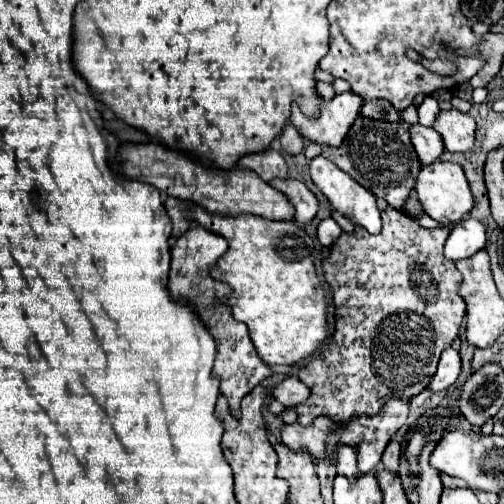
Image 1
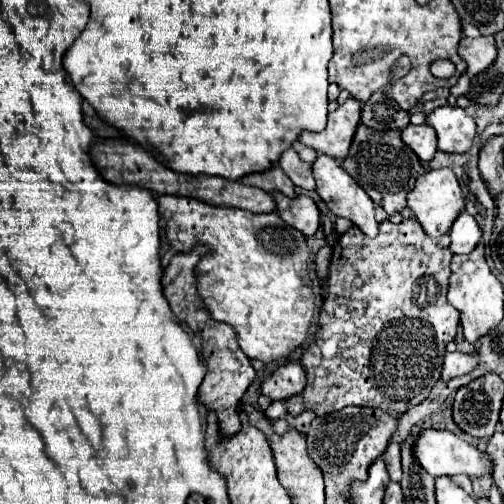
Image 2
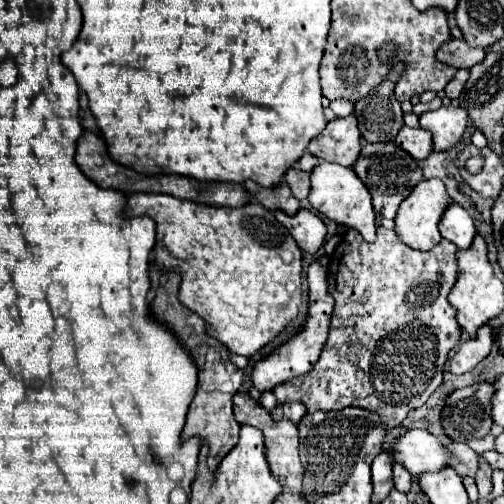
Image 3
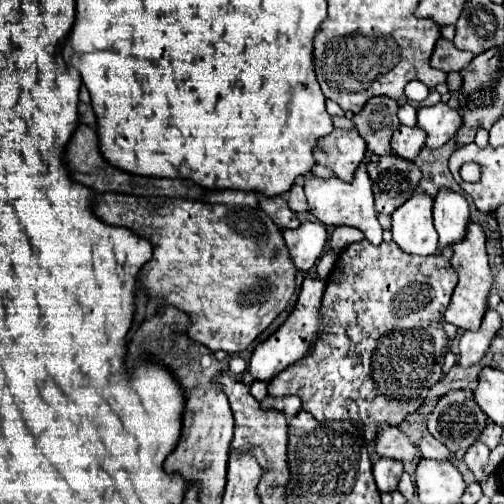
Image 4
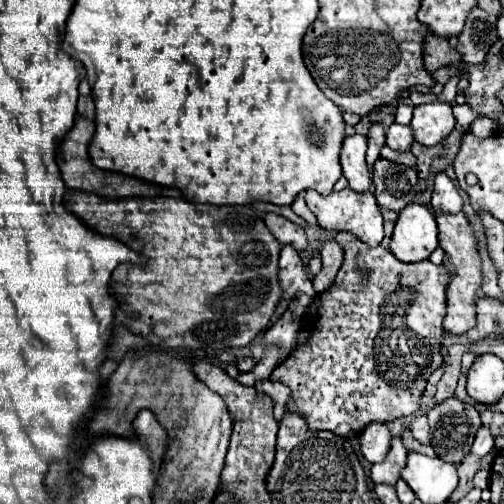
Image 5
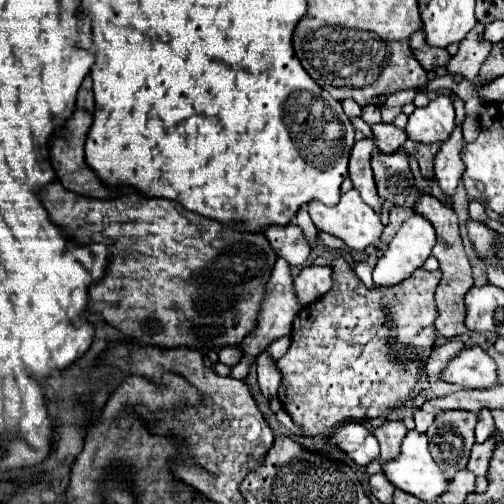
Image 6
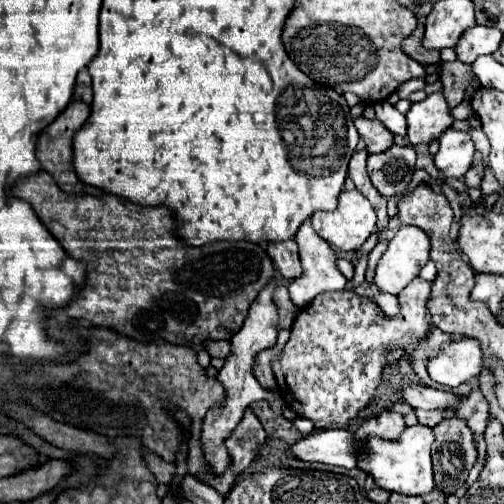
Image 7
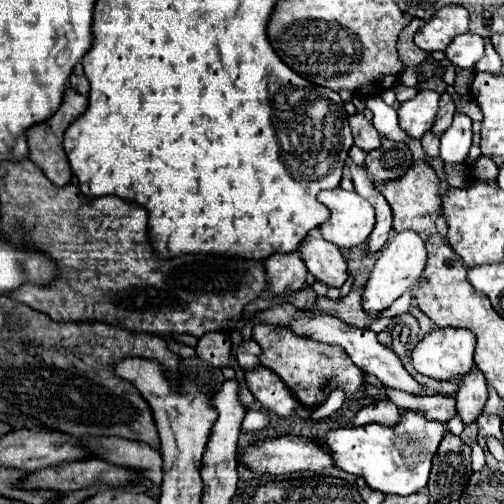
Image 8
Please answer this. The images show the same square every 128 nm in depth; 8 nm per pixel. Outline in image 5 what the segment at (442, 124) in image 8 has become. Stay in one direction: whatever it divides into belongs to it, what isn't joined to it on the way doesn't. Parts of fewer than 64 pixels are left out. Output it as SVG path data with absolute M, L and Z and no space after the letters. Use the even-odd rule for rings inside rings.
M474 8L466 20L464 32L458 36L456 50L462 54L464 64L478 66L484 62L486 52L498 40L496 16L490 16L482 8Z

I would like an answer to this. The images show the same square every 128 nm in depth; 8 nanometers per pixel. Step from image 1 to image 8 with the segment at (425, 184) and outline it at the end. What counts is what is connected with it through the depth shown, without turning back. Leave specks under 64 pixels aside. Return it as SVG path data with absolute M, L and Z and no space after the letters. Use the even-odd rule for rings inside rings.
M406 230L390 238L364 286L364 294L362 294L364 312L368 312L370 316L376 316L382 310L386 310L396 298L400 298L408 288L412 288L418 282L420 274L424 272L424 264L426 264L426 246L416 232Z

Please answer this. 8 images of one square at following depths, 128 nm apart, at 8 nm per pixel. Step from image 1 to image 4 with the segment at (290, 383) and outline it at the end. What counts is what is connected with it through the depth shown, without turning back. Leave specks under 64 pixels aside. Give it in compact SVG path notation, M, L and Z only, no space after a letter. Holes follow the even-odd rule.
M306 278L302 282L302 290L298 294L298 302L294 306L294 310L290 312L290 316L286 318L286 322L274 332L270 334L270 338L266 338L264 342L260 342L250 358L248 364L248 372L256 378L256 380L264 380L270 382L272 376L276 376L278 372L282 372L284 368L288 368L290 364L294 364L296 360L304 358L310 344L318 338L318 330L320 330L320 304L322 304L322 294L324 294L326 282L318 280L318 278Z

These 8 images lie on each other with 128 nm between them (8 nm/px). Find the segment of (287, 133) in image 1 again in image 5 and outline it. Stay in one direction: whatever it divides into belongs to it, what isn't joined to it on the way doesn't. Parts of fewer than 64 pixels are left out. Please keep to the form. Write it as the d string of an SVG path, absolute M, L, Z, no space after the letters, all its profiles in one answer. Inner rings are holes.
M300 194L300 196L294 200L292 210L294 210L294 214L298 214L298 216L300 216L302 220L306 220L308 224L316 224L316 216L312 216L310 208L306 206L306 202L304 202L304 194Z

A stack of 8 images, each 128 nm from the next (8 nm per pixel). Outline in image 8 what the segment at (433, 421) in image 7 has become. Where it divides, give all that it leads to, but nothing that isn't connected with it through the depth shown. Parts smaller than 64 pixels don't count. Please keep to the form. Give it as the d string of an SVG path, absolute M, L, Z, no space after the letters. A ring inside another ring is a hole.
M364 386L364 394L366 396L376 396L380 390L384 390L386 394L392 394L392 402L398 408L412 408L412 410L420 410L426 414L426 418L430 420L440 420L440 422L448 422L452 416L456 416L456 402L452 396L412 396L400 390L390 390L388 386Z

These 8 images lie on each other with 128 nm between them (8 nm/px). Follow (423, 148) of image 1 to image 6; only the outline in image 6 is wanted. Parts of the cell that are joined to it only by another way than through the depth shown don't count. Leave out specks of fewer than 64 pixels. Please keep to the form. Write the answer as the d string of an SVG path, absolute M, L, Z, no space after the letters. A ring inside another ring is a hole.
M374 124L372 128L372 138L376 138L376 148L384 154L392 154L396 150L400 150L406 142L406 132L396 128L394 124Z

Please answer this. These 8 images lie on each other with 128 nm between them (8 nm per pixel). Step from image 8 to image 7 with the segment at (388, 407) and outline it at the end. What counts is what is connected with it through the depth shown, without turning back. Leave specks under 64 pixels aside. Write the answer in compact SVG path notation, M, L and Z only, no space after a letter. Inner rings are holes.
M384 410L382 414L378 414L378 416L368 418L366 422L362 422L354 434L360 436L360 438L380 436L384 440L396 440L402 434L404 426L406 424L404 424L402 414L392 412L392 410Z

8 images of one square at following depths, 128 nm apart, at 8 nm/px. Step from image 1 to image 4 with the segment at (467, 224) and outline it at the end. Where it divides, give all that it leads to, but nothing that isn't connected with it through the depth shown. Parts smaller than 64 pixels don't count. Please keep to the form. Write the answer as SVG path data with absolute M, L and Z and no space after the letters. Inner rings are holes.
M440 188L434 196L434 226L440 234L438 248L446 248L450 244L456 244L464 238L468 222L468 202L462 194Z

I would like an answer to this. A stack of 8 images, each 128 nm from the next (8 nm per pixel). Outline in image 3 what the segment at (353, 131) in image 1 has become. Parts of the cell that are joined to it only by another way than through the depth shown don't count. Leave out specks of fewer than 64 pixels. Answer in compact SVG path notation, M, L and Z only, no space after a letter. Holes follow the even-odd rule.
M394 142L374 144L372 154L360 154L360 158L356 160L356 164L352 168L356 170L360 180L370 190L372 200L374 200L374 210L384 218L394 218L400 202L422 180L422 170L420 170L418 162L412 156L408 156L402 148L398 148Z

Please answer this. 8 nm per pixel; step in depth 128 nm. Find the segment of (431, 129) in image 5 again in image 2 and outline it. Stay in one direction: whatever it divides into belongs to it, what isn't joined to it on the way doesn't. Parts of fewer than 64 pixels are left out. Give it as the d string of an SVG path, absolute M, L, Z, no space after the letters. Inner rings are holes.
M442 106L426 114L426 124L438 134L438 150L468 152L476 136L474 118L458 106Z

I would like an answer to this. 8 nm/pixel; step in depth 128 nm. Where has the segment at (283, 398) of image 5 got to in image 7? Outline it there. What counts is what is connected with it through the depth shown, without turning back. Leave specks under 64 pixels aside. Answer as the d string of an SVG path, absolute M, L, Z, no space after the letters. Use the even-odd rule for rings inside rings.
M280 330L276 346L274 346L274 348L268 348L268 350L262 350L262 352L256 354L254 376L256 376L256 380L258 380L266 390L276 388L276 380L274 380L274 372L272 372L270 362L272 362L272 358L280 356L280 350L284 348L284 344L286 344L286 340L288 340L288 334L290 334L290 330Z

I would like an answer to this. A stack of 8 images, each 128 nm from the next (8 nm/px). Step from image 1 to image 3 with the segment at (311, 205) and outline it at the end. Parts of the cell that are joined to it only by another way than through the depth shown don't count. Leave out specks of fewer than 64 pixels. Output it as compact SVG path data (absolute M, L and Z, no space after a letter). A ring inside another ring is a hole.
M300 210L296 216L286 216L276 212L276 218L288 228L290 236L300 244L300 250L306 254L316 254L326 240L324 222L310 210Z

